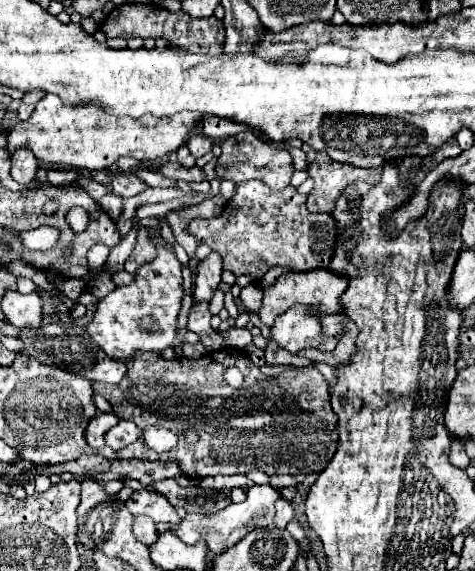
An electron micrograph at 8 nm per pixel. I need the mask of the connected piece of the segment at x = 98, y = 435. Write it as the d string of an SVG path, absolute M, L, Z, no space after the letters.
M96 411L96 415L90 419L88 427L86 427L86 441L90 447L98 449L104 445L104 433L108 429L112 429L118 423L118 417L114 413L104 413L104 411Z

